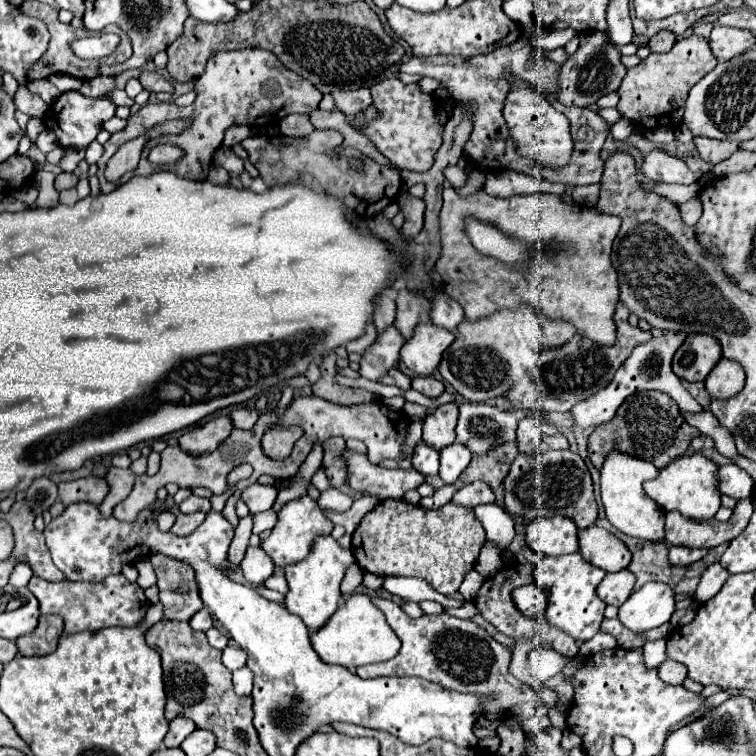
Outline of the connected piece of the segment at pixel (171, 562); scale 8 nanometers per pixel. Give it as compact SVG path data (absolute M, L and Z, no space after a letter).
M162 553L150 555L150 563L158 575L164 619L188 621L202 609L204 603L200 599L196 575L188 563Z

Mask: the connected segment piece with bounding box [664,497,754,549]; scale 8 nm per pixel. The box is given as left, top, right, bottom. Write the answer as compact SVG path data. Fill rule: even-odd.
M740 499L734 507L734 513L728 521L692 521L682 517L678 511L666 513L666 543L668 545L682 545L688 549L712 549L720 543L730 543L736 535L744 531L748 519L752 515L752 499Z

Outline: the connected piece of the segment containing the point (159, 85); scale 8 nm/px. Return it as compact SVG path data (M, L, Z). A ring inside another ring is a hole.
M142 71L140 73L140 83L146 91L168 91L174 93L174 85L158 71Z

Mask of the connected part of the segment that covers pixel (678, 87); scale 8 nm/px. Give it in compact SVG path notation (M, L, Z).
M690 35L680 39L668 53L650 53L646 61L628 69L618 89L620 103L616 109L622 117L638 123L640 127L660 127L662 123L676 127L680 125L682 115L672 115L672 111L684 107L692 85L696 85L708 71L712 71L716 63L718 61L712 55L706 37Z

